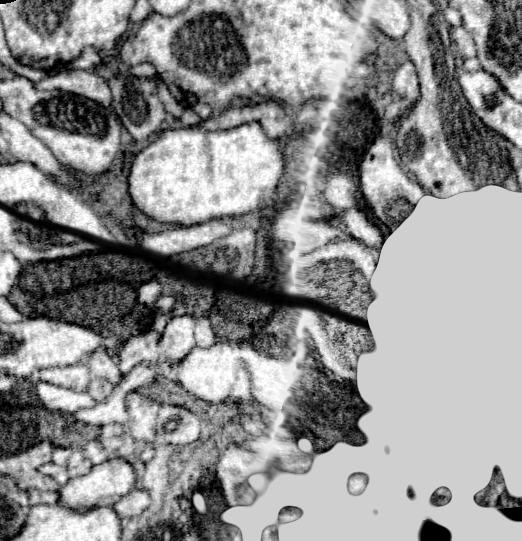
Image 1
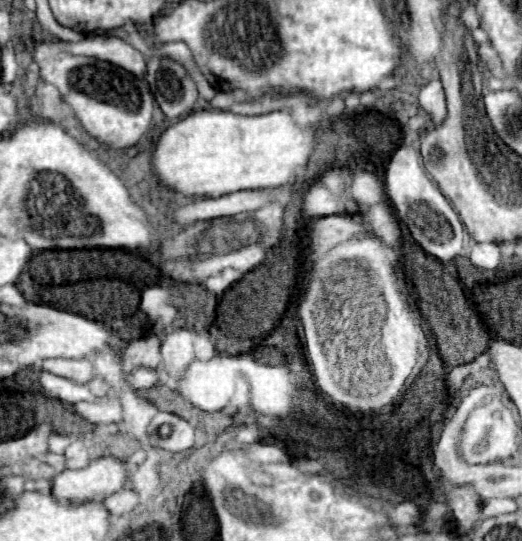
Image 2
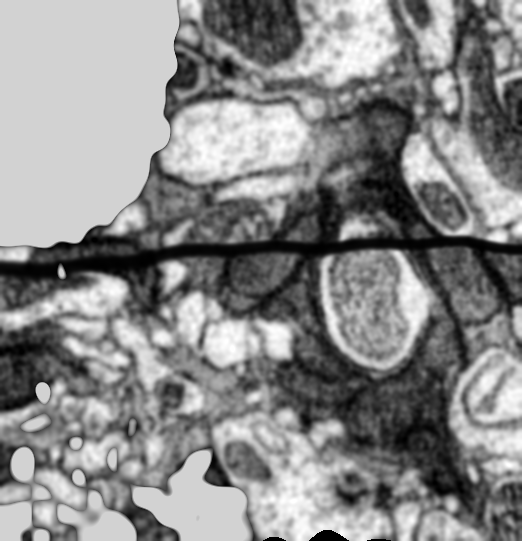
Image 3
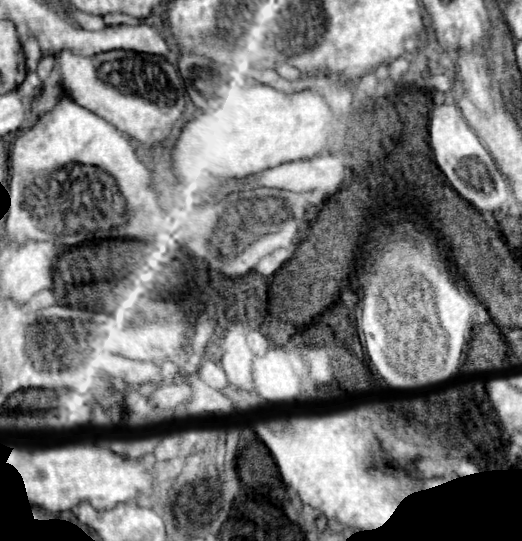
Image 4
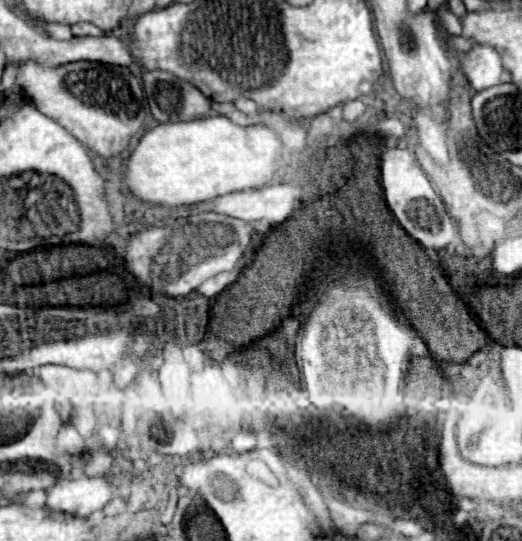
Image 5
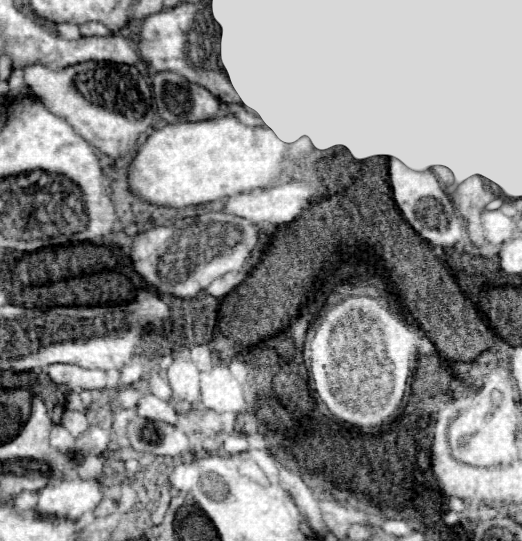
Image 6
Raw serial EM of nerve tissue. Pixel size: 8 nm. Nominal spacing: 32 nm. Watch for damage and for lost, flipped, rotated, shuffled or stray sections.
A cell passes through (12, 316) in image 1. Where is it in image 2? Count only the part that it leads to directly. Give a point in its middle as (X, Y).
(8, 295)

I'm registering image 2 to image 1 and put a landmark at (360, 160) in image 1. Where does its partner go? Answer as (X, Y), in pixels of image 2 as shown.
(385, 163)

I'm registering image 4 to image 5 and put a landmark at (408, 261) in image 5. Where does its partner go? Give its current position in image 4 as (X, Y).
(463, 224)

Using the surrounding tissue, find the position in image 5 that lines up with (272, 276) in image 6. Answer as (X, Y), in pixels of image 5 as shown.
(264, 276)

